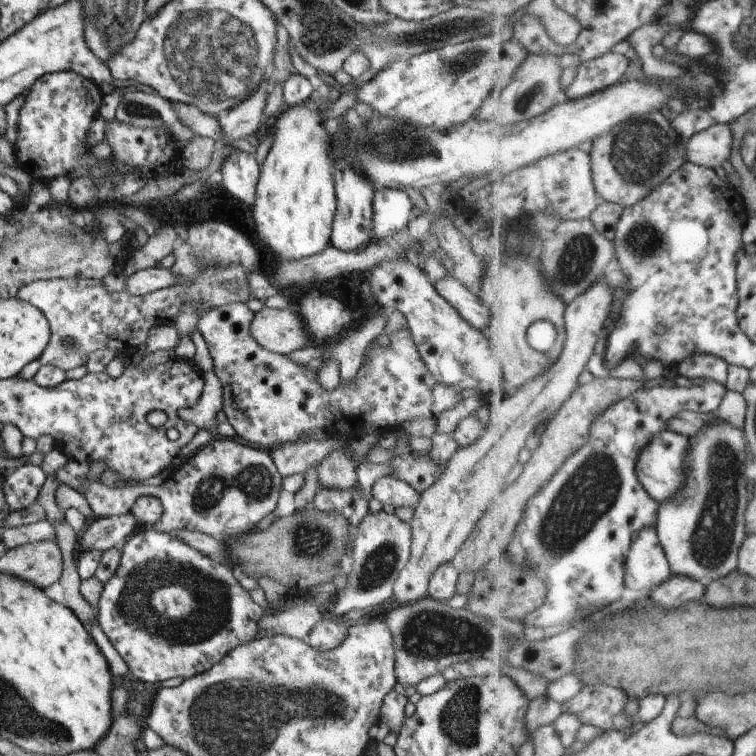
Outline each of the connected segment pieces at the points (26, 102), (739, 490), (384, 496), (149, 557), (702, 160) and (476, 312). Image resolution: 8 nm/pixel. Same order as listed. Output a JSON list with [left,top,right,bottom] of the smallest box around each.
[[12,71,103,185],[656,416,751,584],[370,475,420,508],[94,526,268,684],[686,124,733,168],[434,275,489,332]]

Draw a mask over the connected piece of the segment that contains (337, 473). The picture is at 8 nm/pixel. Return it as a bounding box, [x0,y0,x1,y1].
[315,446,357,490]

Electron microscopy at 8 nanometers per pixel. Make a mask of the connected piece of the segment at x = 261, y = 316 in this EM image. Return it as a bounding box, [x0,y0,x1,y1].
[249,308,311,355]

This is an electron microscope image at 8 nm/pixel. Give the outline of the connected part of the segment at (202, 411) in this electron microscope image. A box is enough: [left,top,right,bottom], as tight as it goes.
[182,370,222,435]

